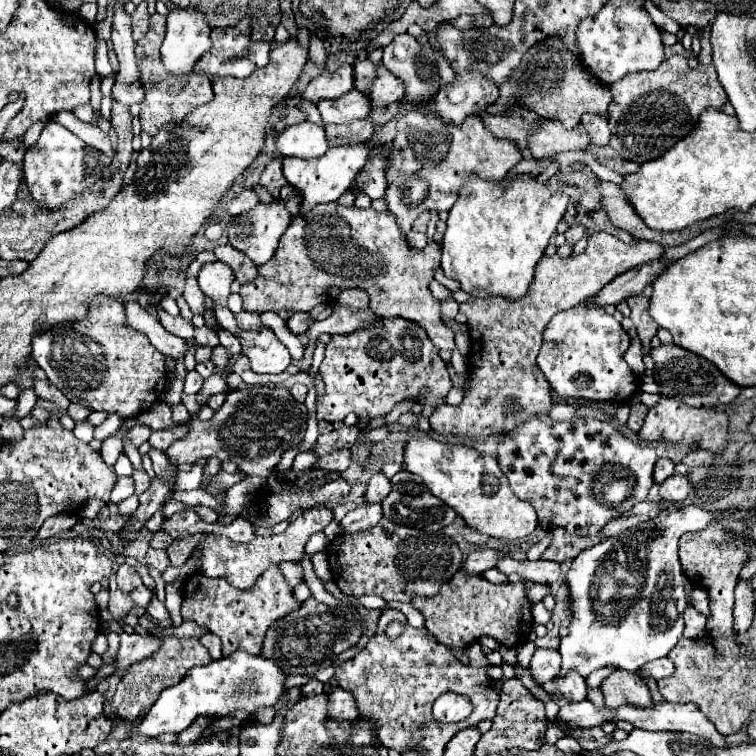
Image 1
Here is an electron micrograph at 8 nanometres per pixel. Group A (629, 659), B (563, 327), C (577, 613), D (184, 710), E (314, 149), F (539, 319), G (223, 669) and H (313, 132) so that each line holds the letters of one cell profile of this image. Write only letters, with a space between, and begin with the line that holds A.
A C
B
D G
E H
F

